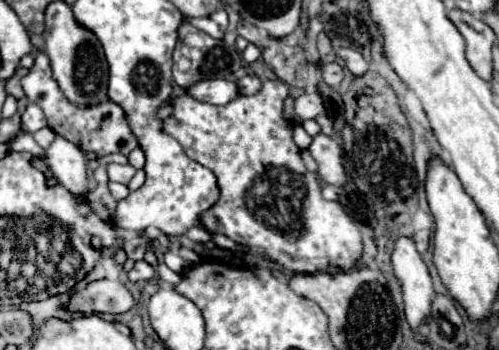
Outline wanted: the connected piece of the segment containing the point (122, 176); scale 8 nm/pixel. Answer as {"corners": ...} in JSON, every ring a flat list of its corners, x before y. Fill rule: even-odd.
{"corners":[[107,164,107,174,109,174,109,180,115,180,115,182,123,182,123,184,129,184,129,180,135,176,135,168,125,164]]}

